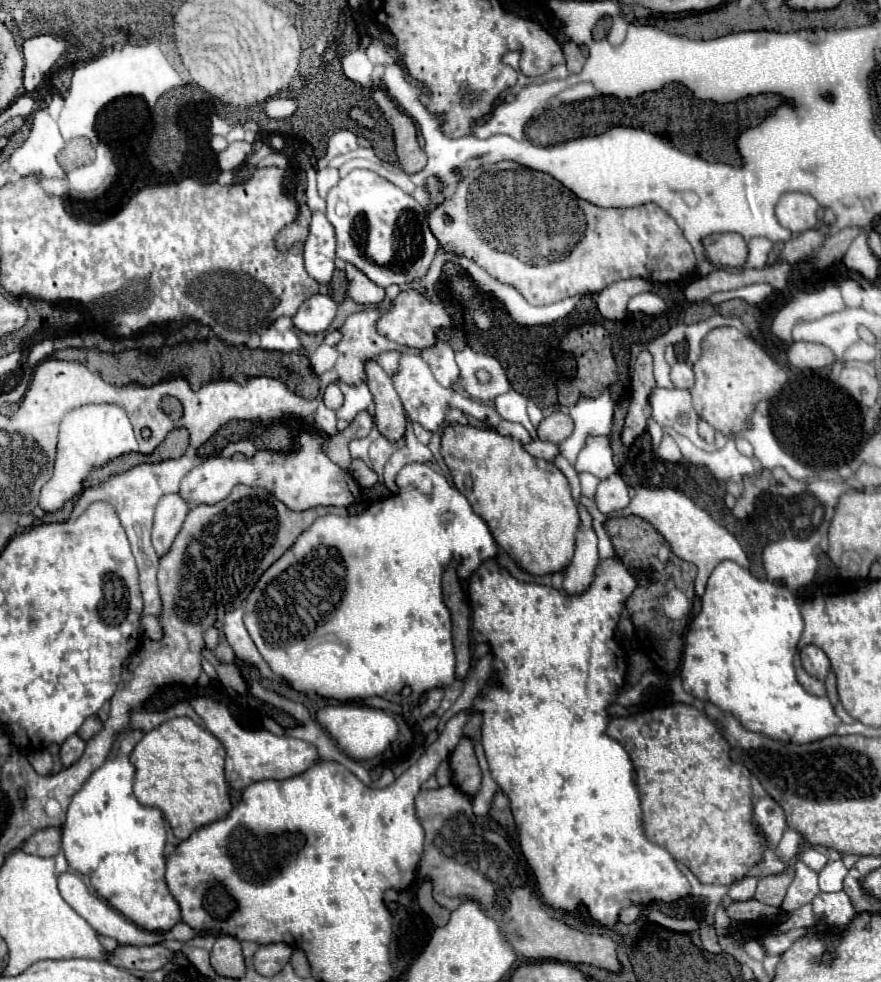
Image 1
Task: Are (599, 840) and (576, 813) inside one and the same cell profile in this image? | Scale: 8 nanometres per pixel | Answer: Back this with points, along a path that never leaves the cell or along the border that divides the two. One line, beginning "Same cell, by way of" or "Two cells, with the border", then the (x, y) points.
Same cell, by way of (590, 814)

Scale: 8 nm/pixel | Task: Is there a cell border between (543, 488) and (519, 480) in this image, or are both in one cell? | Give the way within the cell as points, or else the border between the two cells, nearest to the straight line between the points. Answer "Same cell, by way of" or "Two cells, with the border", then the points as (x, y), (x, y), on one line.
Same cell, by way of (527, 477)

